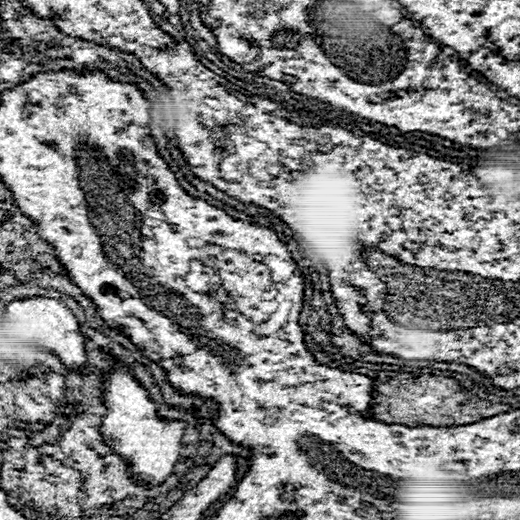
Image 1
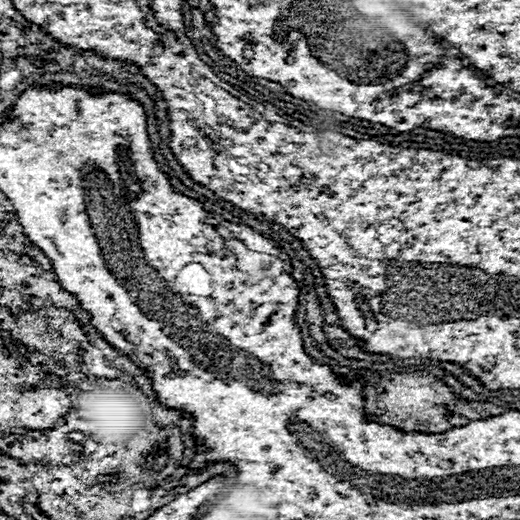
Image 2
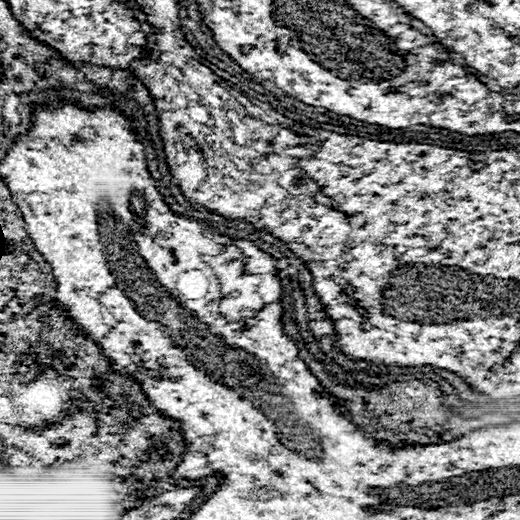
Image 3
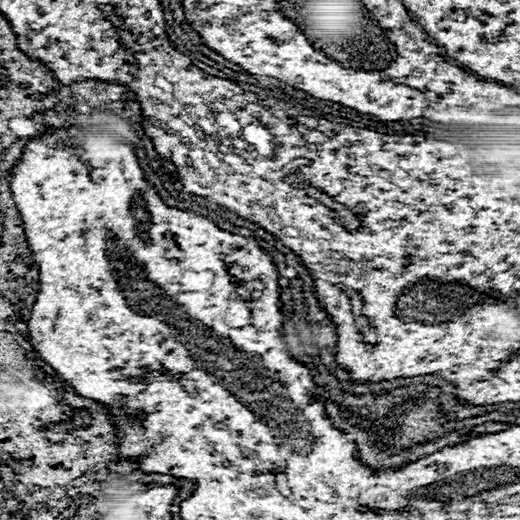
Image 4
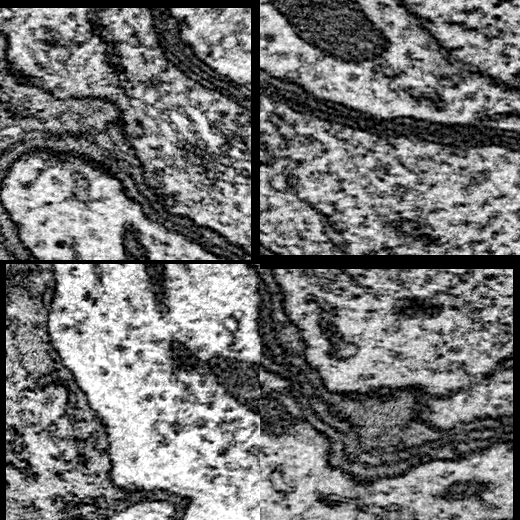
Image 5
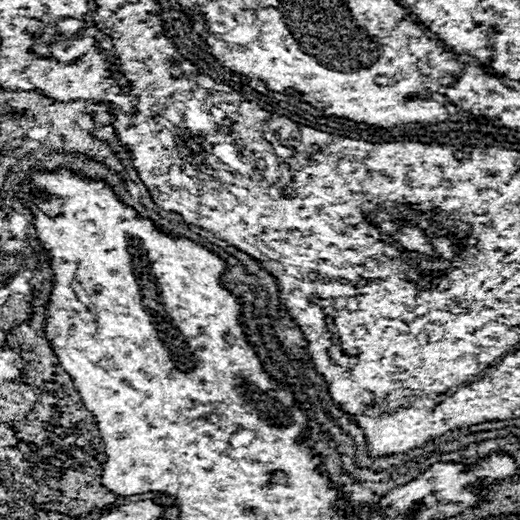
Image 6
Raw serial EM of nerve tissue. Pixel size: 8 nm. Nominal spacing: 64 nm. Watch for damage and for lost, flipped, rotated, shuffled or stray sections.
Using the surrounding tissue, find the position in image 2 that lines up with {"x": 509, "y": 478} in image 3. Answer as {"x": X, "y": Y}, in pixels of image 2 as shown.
{"x": 498, "y": 480}

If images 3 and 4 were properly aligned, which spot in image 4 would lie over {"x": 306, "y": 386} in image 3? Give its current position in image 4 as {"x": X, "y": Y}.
{"x": 313, "y": 392}

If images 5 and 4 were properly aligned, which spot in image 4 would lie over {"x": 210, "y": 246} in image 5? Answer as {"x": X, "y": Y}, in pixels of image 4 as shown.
{"x": 220, "y": 231}

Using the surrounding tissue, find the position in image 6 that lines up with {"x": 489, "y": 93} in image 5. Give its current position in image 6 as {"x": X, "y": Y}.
{"x": 493, "y": 92}

